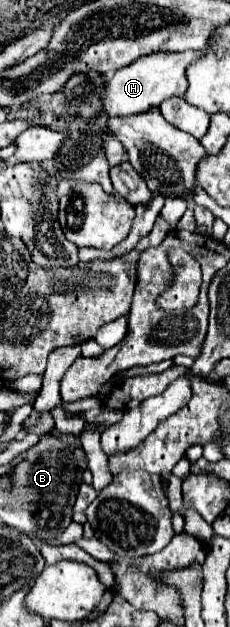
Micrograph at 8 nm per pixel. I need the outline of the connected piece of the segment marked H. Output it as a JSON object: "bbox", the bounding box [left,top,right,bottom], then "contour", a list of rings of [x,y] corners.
{"bbox":[105,50,205,116],"contour":[[[189,50],[189,52],[157,52],[145,58],[137,58],[137,62],[117,70],[113,78],[105,84],[105,110],[111,116],[129,116],[149,110],[151,106],[159,106],[163,100],[171,96],[183,96],[187,88],[185,66],[193,62],[193,58],[201,58],[205,50]]]}

